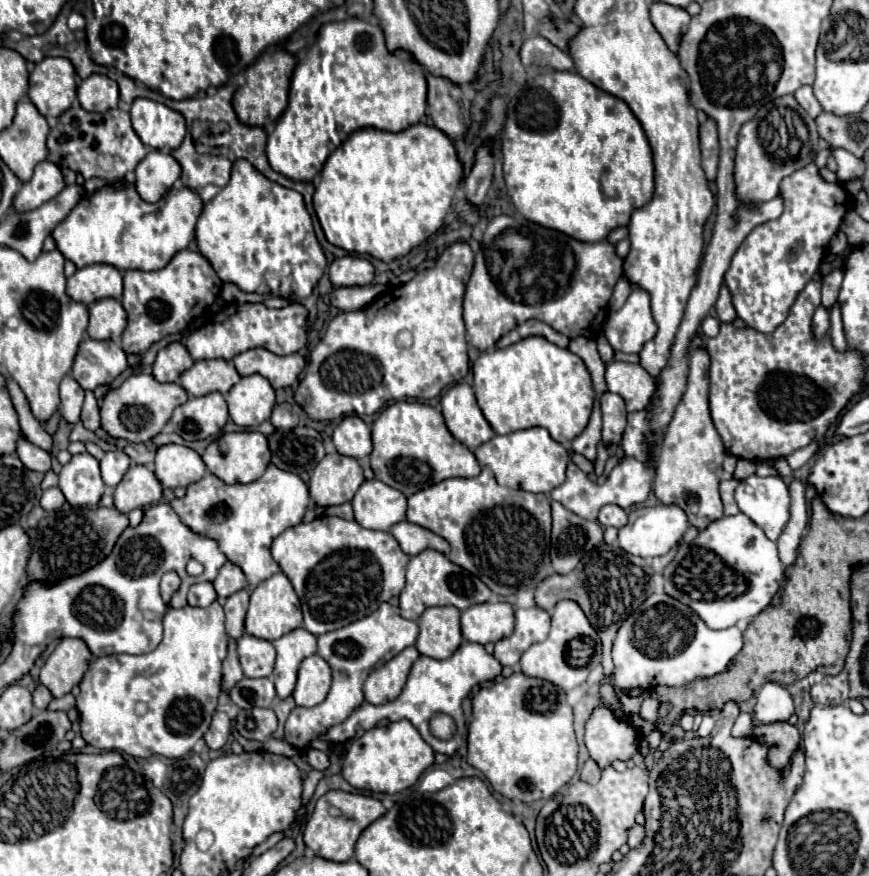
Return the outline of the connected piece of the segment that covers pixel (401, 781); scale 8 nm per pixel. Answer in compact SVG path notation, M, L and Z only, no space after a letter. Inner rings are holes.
M398 720L386 726L376 726L364 732L360 740L354 740L346 752L342 776L354 788L394 794L404 788L410 788L420 778L420 774L432 764L434 750L422 740L420 732L412 726L410 720Z

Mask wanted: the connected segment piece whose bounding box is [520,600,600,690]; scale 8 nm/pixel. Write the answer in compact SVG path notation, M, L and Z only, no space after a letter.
M562 600L556 604L554 612L552 612L552 630L548 634L548 638L540 644L532 644L522 656L520 656L520 670L524 676L532 676L532 678L540 678L540 680L548 680L552 684L556 684L558 688L562 690L570 690L574 686L580 686L586 682L588 678L588 672L590 668L576 668L576 666L570 666L566 662L566 646L572 638L578 638L578 636L588 636L594 640L594 648L600 648L600 638L596 634L596 630L592 628L592 624L588 622L588 618L584 616L582 608L572 602L572 600Z

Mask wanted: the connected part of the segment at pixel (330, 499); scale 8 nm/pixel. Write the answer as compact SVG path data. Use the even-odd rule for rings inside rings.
M326 454L314 468L310 478L310 496L318 506L336 506L350 502L364 474L354 458L340 454Z

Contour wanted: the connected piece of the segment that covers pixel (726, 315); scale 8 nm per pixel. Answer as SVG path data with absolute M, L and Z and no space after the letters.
M724 284L720 288L720 296L718 296L718 302L716 302L716 312L718 312L720 322L732 322L736 318L736 310L732 306L730 292L728 292L728 288Z

